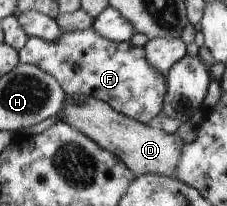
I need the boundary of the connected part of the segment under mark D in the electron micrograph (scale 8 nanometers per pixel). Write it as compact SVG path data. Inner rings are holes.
M68 96L64 100L65 107L58 110L61 121L85 133L90 140L97 142L103 149L113 153L136 174L136 176L154 173L174 177L177 164L181 162L184 142L178 132L167 133L163 129L155 129L142 124L129 116L119 113L106 101L98 100L94 96Z

